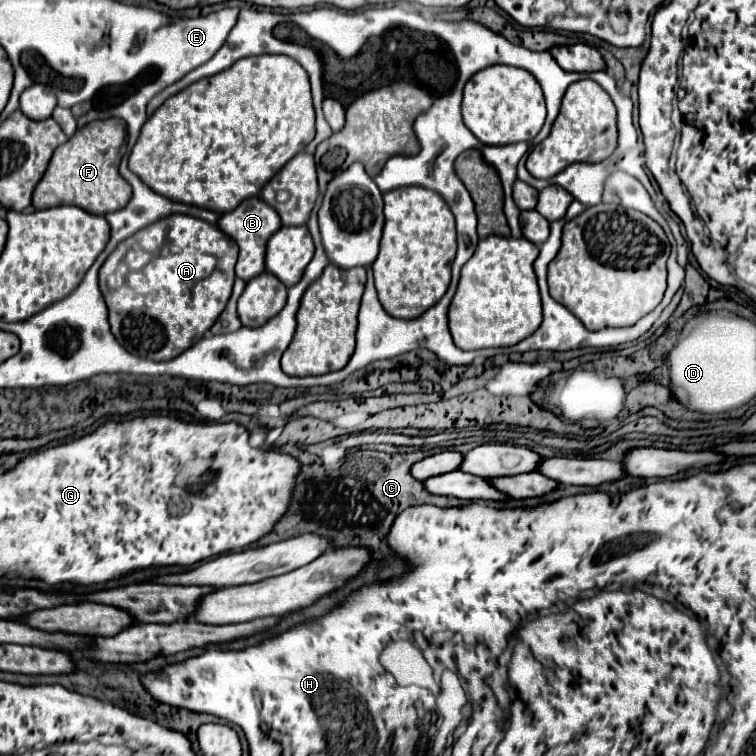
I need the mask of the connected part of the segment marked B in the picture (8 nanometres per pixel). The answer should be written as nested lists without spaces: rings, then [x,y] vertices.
[[[249,197],[237,209],[223,213],[219,217],[217,225],[223,233],[227,233],[239,245],[239,261],[237,261],[237,267],[235,267],[237,277],[241,277],[243,281],[249,281],[255,275],[263,273],[263,269],[265,269],[265,245],[267,245],[269,237],[281,227],[279,213],[271,205],[267,205],[263,199]]]

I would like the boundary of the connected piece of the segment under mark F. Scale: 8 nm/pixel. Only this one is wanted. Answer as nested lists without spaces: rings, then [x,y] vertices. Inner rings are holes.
[[[103,119],[87,123],[75,135],[55,149],[51,163],[33,191],[33,207],[49,209],[59,205],[77,205],[95,215],[105,215],[127,205],[131,185],[119,175],[121,147],[125,143],[125,123],[121,119]]]

